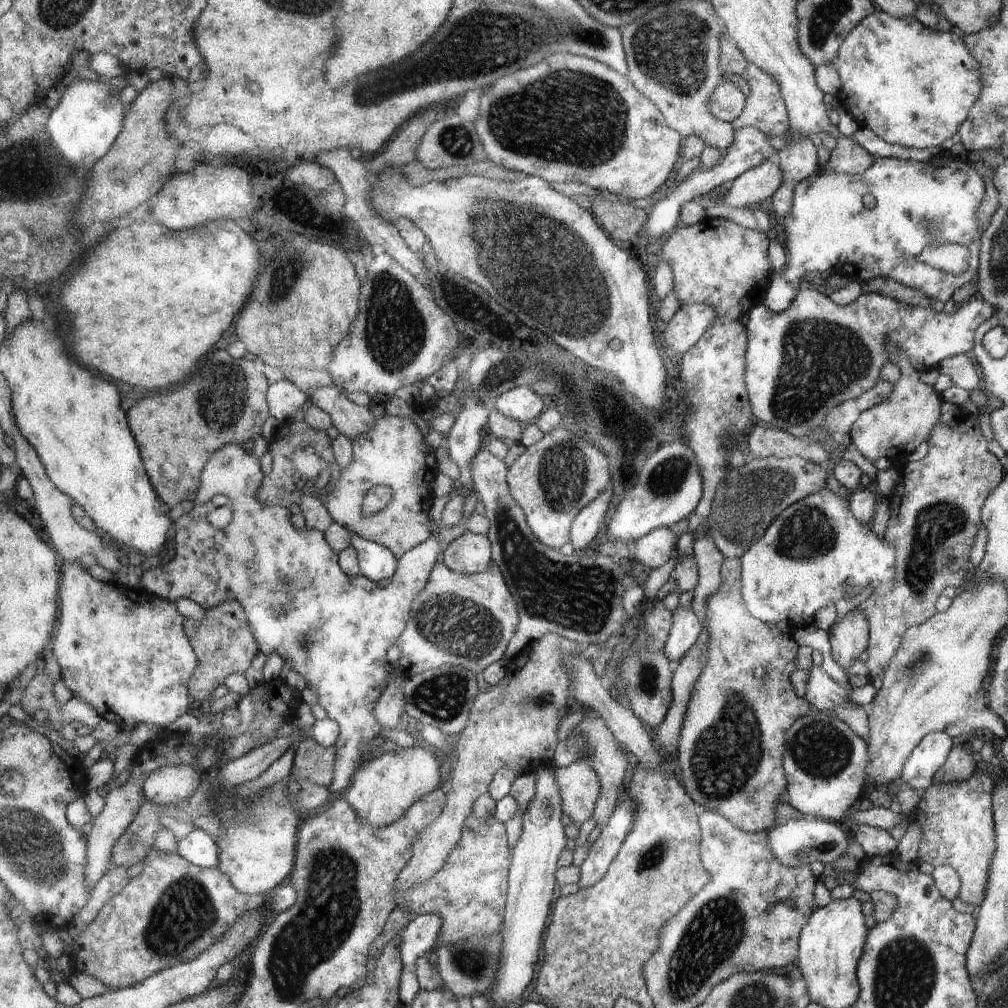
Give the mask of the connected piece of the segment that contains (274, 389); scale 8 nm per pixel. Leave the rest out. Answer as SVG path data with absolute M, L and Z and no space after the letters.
M283 380L270 386L268 401L272 415L280 423L280 426L283 426L292 421L295 414L312 399L293 382Z

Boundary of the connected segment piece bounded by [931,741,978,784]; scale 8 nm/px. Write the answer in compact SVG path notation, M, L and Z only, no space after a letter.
M956 741L945 762L935 771L931 784L963 782L972 775L977 762L978 758L967 749L963 741Z

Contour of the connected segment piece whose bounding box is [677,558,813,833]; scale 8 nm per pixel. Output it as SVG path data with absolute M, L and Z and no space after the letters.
M738 558L724 559L721 582L715 596L711 596L707 603L705 630L710 637L710 646L707 647L706 667L695 683L679 737L679 777L699 811L717 812L727 817L731 824L738 825L743 832L761 832L773 824L775 804L781 802L785 789L782 768L785 731L813 708L804 698L799 698L789 684L789 674L799 668L795 662L798 645L788 632L779 631L775 623L759 621L745 606L741 594L741 561Z

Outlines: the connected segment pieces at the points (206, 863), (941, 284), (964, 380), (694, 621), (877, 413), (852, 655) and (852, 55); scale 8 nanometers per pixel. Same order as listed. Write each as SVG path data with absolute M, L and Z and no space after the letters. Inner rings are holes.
M196 829L177 843L178 853L193 864L203 868L219 866L219 846L214 836L209 836L205 830Z
M942 154L930 158L926 162L873 157L871 166L855 175L835 171L815 172L795 185L793 196L791 196L791 210L785 218L781 218L781 220L775 218L773 222L769 222L767 214L760 211L759 208L752 209L748 206L729 208L709 195L701 198L699 202L707 219L731 220L743 228L759 230L765 234L773 232L778 224L781 226L783 234L780 237L785 242L786 264L778 275L770 277L761 303L771 312L783 312L783 310L787 310L787 306L791 304L791 300L799 290L799 278L805 272L843 275L851 281L861 283L879 276L887 280L894 280L907 288L913 288L933 302L939 301L945 304L955 290L967 282L974 283L975 281L979 236L982 233L977 230L975 212L983 200L983 195L983 180L975 169L967 164L967 160ZM865 194L875 198L875 206L871 210L865 209L861 203ZM942 244L958 244L967 250L969 258L965 272L961 272L959 276L953 276L953 274L941 272L941 270L920 262L919 256L926 246Z
M968 354L943 358L934 368L939 374L948 376L953 385L962 388L965 392L973 392L975 388L980 387L979 370Z
M678 608L674 612L674 623L667 641L665 652L671 662L680 662L695 646L695 640L701 632L701 622L695 616L695 610L690 608Z
M883 341L882 358L883 362L887 360L899 368L899 380L891 384L891 392L883 402L859 413L845 437L845 441L852 442L857 451L871 464L881 457L896 463L906 450L926 441L931 428L939 423L939 406L943 401L940 393L932 386L927 386L919 380L920 373L915 372L915 365L895 344Z
M854 608L847 611L835 626L830 626L827 638L833 662L847 668L866 649L868 626L865 618Z
M879 10L873 11L869 16L859 21L855 28L843 37L843 42L838 46L838 51L832 62L835 72L840 80L839 94L837 100L845 112L849 112L853 116L859 127L867 127L877 138L893 145L899 145L909 149L927 149L931 147L939 147L945 138L949 138L957 132L959 125L967 118L967 112L971 108L971 104L977 100L979 96L979 64L971 58L971 54L967 52L963 42L961 42L960 33L957 31L935 32L926 26L923 26L915 17L913 18L893 18L887 16Z

